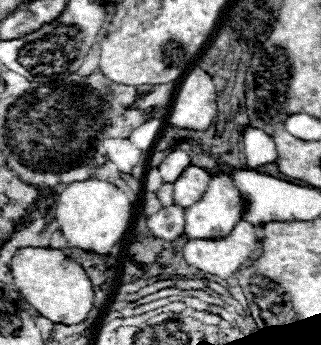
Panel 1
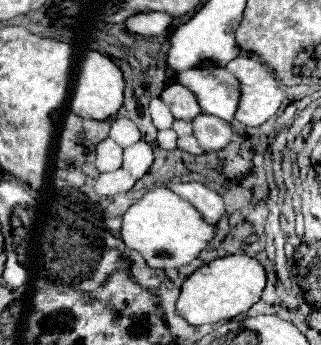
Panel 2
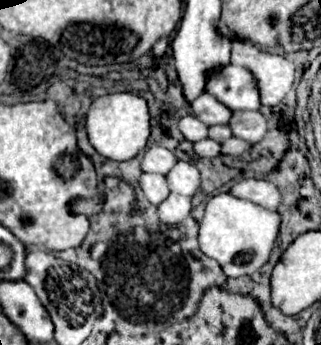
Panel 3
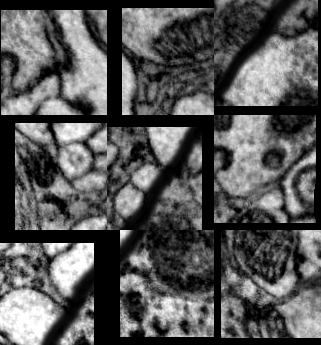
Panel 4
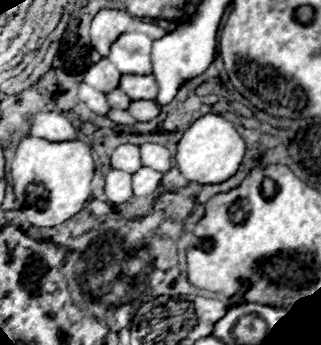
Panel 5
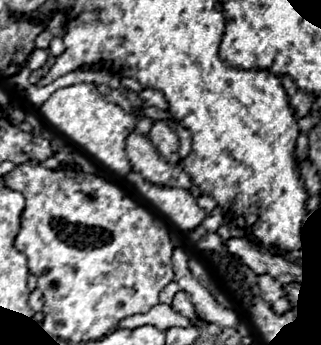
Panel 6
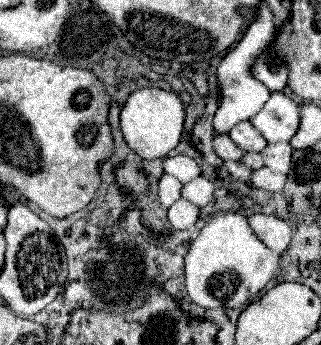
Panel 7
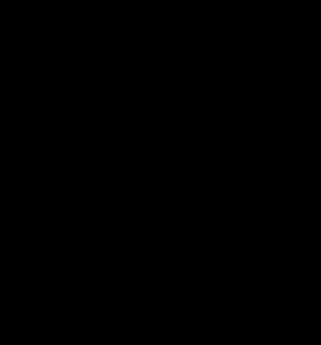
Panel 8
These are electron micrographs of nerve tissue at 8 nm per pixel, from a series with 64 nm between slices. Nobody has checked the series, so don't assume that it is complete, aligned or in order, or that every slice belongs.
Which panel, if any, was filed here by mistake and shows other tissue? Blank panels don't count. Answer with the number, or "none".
6

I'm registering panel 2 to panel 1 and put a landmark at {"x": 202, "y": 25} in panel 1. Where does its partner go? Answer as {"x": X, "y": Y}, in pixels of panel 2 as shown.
{"x": 39, "y": 82}

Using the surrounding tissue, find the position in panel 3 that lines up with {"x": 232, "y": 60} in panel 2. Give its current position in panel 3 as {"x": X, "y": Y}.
{"x": 229, "y": 52}

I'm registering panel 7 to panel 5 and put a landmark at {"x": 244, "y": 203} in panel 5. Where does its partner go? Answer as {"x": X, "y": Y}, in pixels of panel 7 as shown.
{"x": 84, "y": 126}

